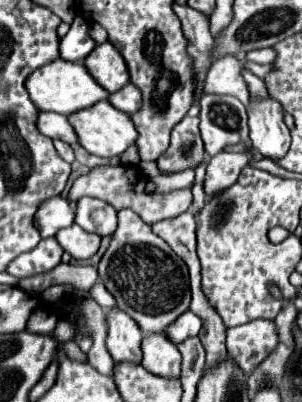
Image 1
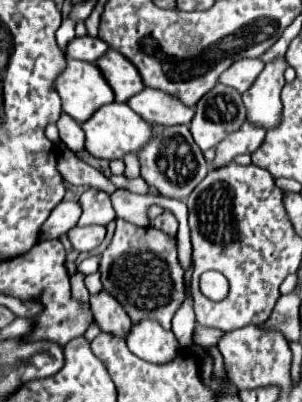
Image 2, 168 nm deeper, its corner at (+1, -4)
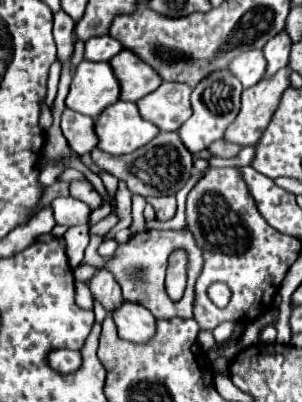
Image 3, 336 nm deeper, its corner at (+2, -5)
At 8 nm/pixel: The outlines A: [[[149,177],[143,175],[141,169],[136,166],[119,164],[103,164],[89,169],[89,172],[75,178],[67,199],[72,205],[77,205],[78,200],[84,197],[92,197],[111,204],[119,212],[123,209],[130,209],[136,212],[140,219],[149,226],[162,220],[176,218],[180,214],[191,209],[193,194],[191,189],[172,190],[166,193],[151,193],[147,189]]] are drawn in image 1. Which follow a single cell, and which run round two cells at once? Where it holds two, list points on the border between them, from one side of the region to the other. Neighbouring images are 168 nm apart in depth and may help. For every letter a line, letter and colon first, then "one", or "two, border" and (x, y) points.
A: one

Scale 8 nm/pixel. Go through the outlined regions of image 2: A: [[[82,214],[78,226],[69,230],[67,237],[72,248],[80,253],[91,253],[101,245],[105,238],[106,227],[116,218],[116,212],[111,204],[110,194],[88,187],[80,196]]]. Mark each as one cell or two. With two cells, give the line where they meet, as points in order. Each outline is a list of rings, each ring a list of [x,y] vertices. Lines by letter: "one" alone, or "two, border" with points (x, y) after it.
A: two, border (77, 226), (89, 224), (104, 226)

